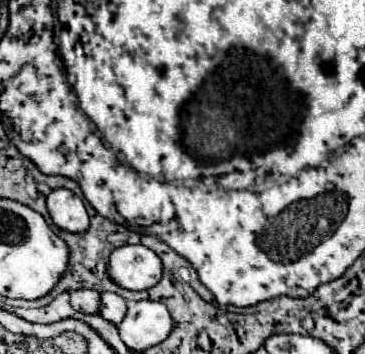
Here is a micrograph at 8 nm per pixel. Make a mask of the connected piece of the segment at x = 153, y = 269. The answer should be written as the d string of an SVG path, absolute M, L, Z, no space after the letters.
M123 245L111 253L107 273L109 277L131 291L153 287L161 279L161 259L145 245Z

